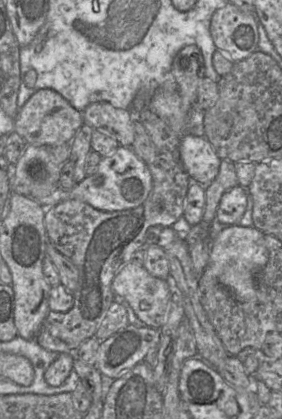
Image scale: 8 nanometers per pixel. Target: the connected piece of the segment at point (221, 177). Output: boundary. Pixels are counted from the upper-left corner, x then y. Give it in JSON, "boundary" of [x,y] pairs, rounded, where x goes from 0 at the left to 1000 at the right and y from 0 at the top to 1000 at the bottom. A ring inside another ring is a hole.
{"boundary":[[[787,382],[773,418],[738,444],[727,444],[730,492],[720,530],[738,537],[766,535],[766,506],[787,465],[848,442],[830,391],[833,387]]]}

